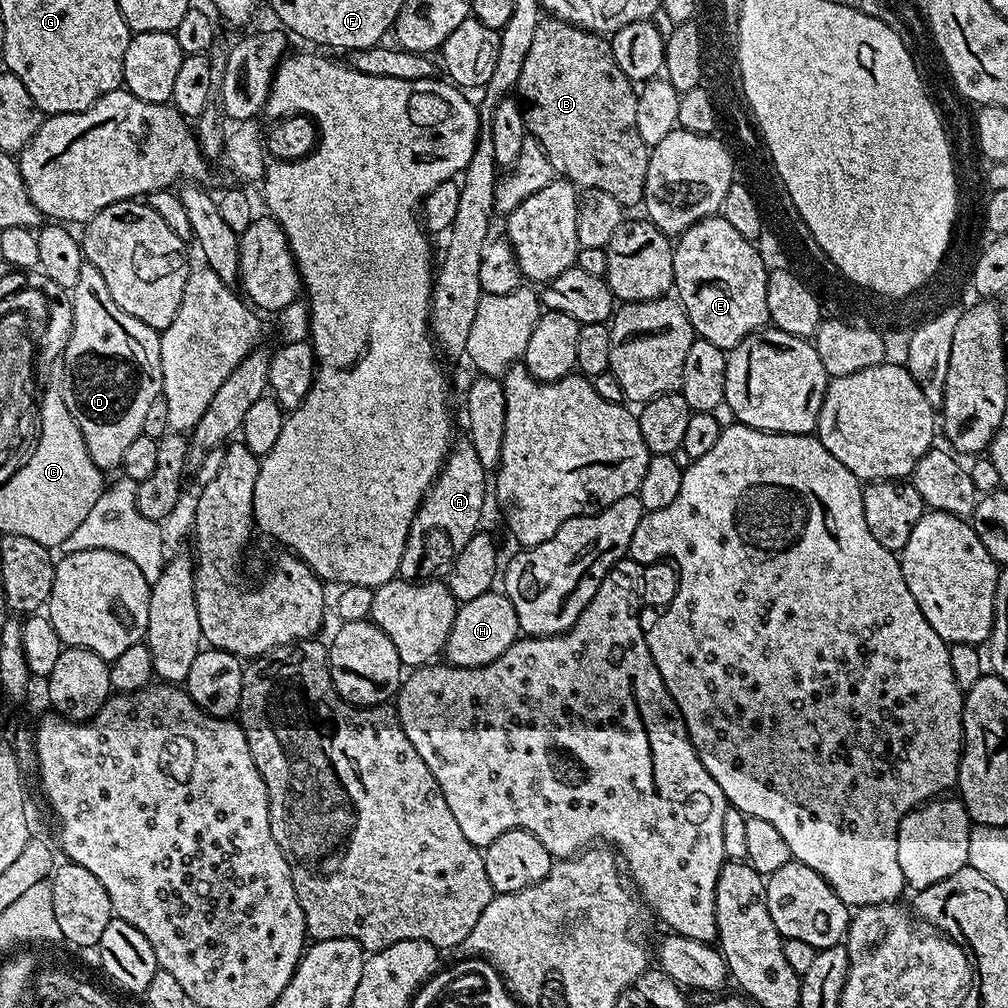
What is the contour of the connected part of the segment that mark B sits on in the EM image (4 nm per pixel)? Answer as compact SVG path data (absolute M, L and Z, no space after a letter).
M555 18L541 19L538 30L534 34L534 46L530 46L530 54L526 54L526 62L522 62L522 74L518 85L518 96L522 101L522 111L528 131L540 143L542 150L546 150L546 158L550 158L550 166L557 177L570 181L580 190L589 188L602 190L603 193L610 194L611 197L615 198L619 204L628 210L634 207L635 204L637 207L644 199L648 154L650 151L650 147L642 140L642 135L638 132L638 126L635 125L638 109L636 105L637 93L633 81L629 80L626 74L622 74L618 62L614 62L612 45L603 35L588 32L584 28L576 28L572 24L567 24L565 20L557 20Z

